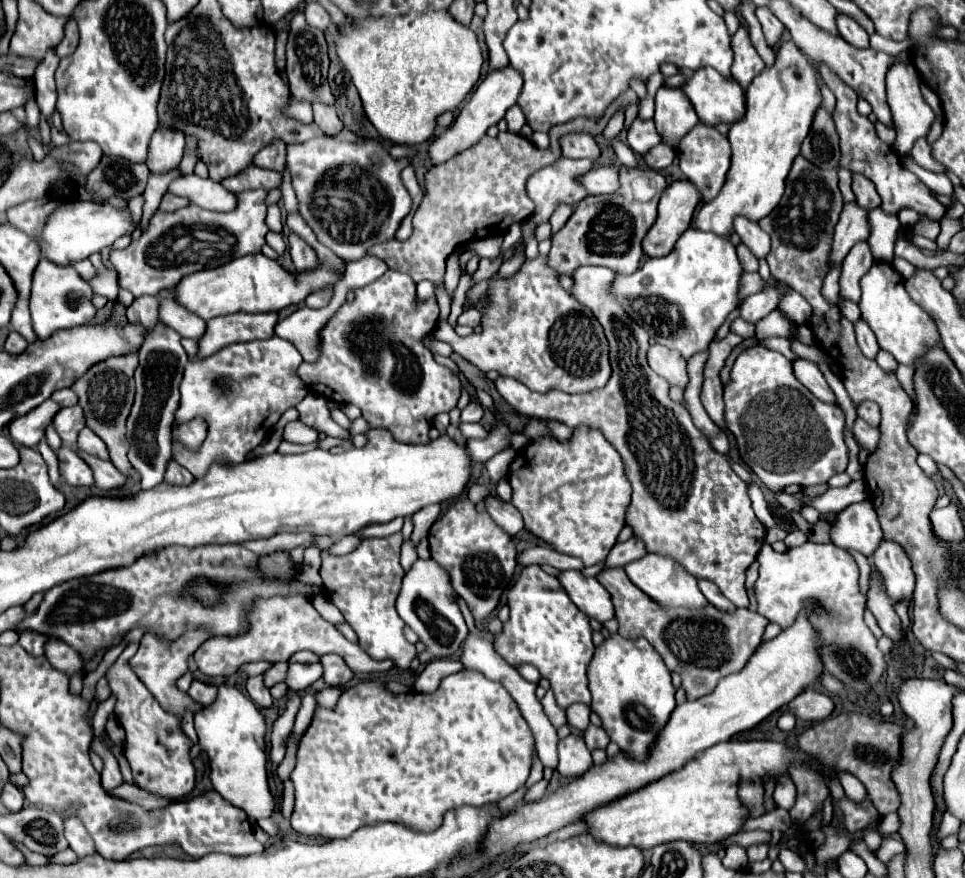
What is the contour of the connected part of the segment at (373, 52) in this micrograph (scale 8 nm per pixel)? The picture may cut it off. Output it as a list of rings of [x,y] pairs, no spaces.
[[[427,10],[425,14],[409,12],[403,16],[369,16],[357,18],[345,14],[345,24],[333,28],[337,56],[351,74],[353,84],[363,100],[363,110],[379,136],[393,144],[421,144],[433,136],[435,118],[447,110],[455,110],[473,90],[481,76],[481,48],[475,32],[451,18],[449,10]]]

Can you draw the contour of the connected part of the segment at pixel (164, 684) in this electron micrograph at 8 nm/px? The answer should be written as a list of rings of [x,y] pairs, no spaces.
[[[191,630],[187,634],[195,634],[195,638],[193,636],[181,636],[177,642],[171,642],[171,644],[163,642],[163,640],[157,640],[151,634],[145,634],[139,642],[138,652],[129,661],[131,668],[133,668],[139,679],[145,684],[149,692],[157,698],[157,702],[161,704],[161,708],[165,712],[173,714],[179,720],[183,720],[185,712],[197,714],[199,710],[203,710],[197,704],[197,700],[193,700],[191,696],[189,696],[189,706],[185,706],[187,694],[177,688],[177,678],[185,674],[185,670],[187,670],[187,658],[199,648],[199,644],[203,640],[209,638],[209,632],[205,632],[205,630]]]

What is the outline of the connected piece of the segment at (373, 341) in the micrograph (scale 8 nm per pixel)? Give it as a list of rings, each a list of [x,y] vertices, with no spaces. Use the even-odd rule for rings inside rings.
[[[387,270],[379,280],[363,288],[353,288],[353,294],[355,300],[345,302],[321,332],[321,358],[313,364],[303,362],[297,370],[299,376],[311,392],[337,404],[357,406],[363,412],[369,428],[387,428],[397,442],[429,444],[429,430],[433,426],[435,414],[451,412],[461,396],[459,378],[453,376],[445,366],[437,364],[433,354],[421,342],[423,336],[427,336],[437,326],[437,302],[417,302],[415,282],[407,274],[395,270]]]

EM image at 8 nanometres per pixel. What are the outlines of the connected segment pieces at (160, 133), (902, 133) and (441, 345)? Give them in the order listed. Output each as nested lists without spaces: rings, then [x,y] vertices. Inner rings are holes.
[[[155,130],[149,144],[147,166],[151,172],[165,172],[179,166],[185,138],[177,130]]]
[[[893,62],[893,66],[887,72],[887,102],[893,112],[893,122],[895,122],[895,130],[897,130],[895,150],[900,157],[908,155],[913,148],[913,142],[929,132],[929,126],[935,118],[933,110],[923,100],[919,86],[921,86],[921,80],[919,80],[919,74],[913,64]]]
[[[428,336],[424,339],[425,346],[433,353],[449,357],[451,354],[451,347],[442,341],[438,341],[433,336]]]

